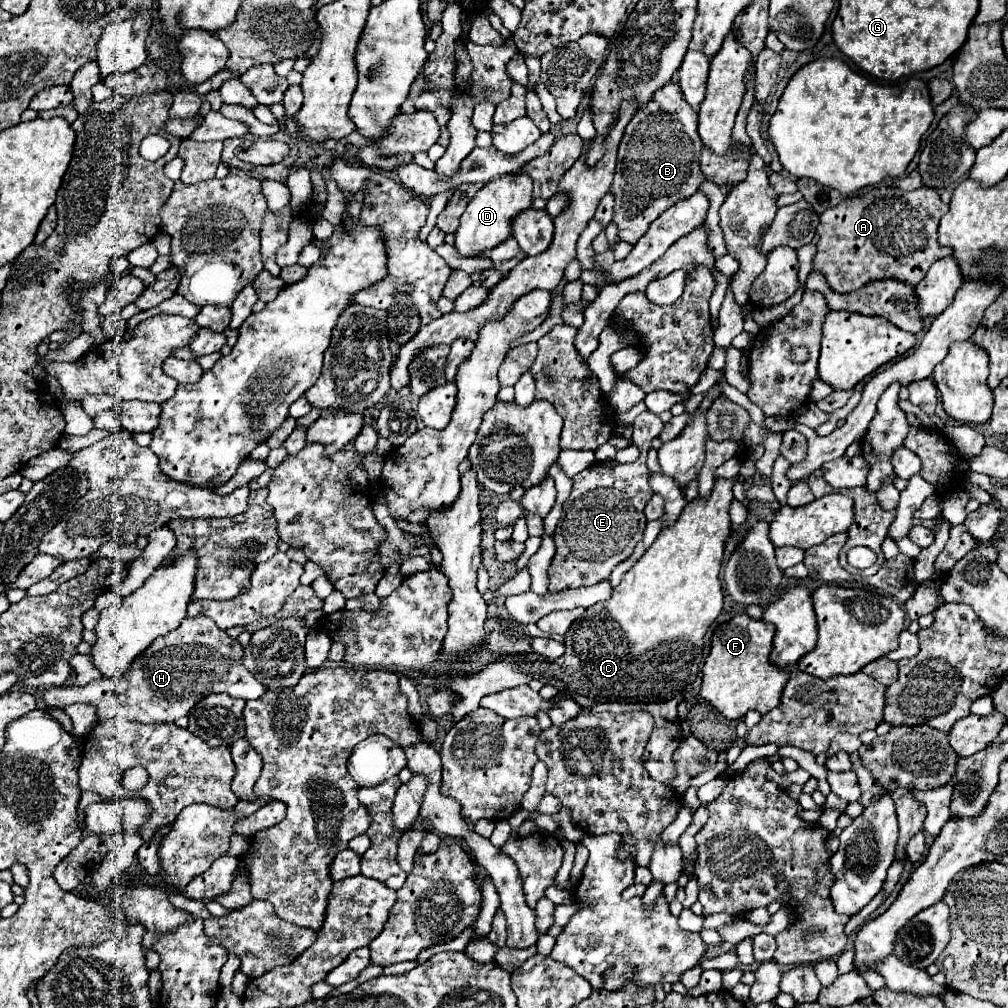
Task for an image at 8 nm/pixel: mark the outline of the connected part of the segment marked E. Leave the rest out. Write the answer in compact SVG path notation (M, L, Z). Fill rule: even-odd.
M645 411L635 417L633 427L632 444L641 449L641 457L635 463L619 465L615 461L601 461L573 477L573 489L563 503L563 515L553 537L557 553L549 569L551 593L587 587L609 579L613 567L625 561L643 537L647 523L643 509L653 495L649 485L651 471L647 469L647 453L651 449L651 441L659 437L663 423L655 413Z

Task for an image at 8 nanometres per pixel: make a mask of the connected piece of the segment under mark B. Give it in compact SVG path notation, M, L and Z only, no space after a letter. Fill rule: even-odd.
M671 81L671 85L655 93L645 109L633 115L619 145L615 179L609 191L615 197L613 223L621 241L635 245L669 205L699 191L699 185L705 181L699 167L701 149L703 141L697 133L697 113L685 103L679 85Z

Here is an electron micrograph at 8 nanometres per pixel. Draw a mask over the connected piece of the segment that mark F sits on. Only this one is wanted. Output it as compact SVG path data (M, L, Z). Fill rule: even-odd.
M747 613L735 615L729 623L715 629L711 653L703 665L701 695L727 719L743 719L751 709L765 715L781 703L781 693L789 681L789 671L777 669L777 665L769 661L773 635L773 625L761 619L751 619Z

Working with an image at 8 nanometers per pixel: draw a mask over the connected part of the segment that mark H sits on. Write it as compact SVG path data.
M185 617L179 629L159 637L141 653L131 669L121 679L99 679L85 687L49 687L43 691L43 699L49 707L63 709L71 703L89 703L97 709L99 721L111 719L111 717L125 717L127 721L139 721L139 723L171 723L179 717L185 717L189 709L201 701L201 697L207 697L209 693L229 693L235 699L257 699L265 693L265 687L243 667L243 647L237 639L231 639L223 629L215 625L209 617Z

